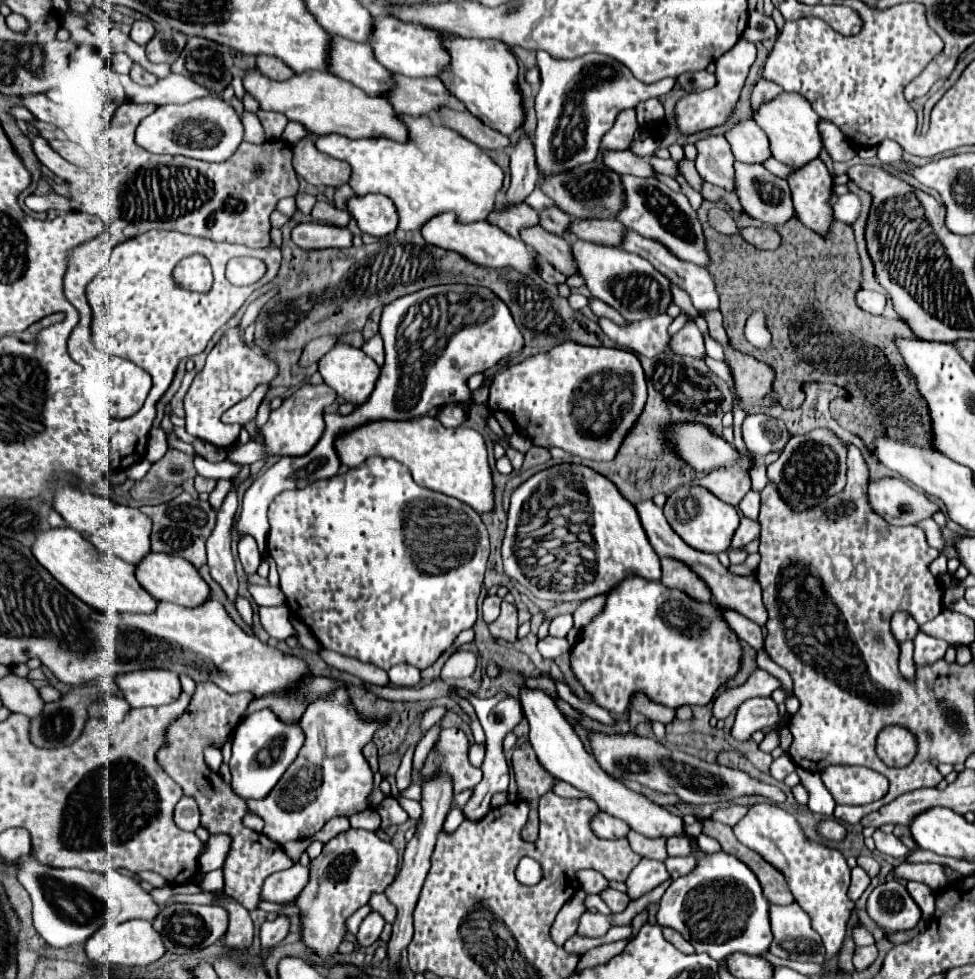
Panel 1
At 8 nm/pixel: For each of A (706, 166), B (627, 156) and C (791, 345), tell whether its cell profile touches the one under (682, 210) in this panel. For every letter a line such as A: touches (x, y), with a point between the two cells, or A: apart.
A: apart
B: touches (638, 176)
C: touches (704, 238)

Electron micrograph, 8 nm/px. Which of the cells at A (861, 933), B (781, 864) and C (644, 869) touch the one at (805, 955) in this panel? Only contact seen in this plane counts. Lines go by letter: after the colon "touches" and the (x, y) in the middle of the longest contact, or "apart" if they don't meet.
A: apart
B: touches (812, 927)
C: apart

